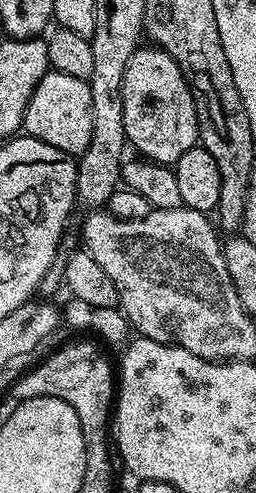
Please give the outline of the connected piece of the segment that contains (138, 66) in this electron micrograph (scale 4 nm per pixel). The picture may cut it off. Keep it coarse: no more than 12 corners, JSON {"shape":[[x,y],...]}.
{"shape":[[137,47],[122,123],[172,167],[201,140],[196,101],[164,49]]}

